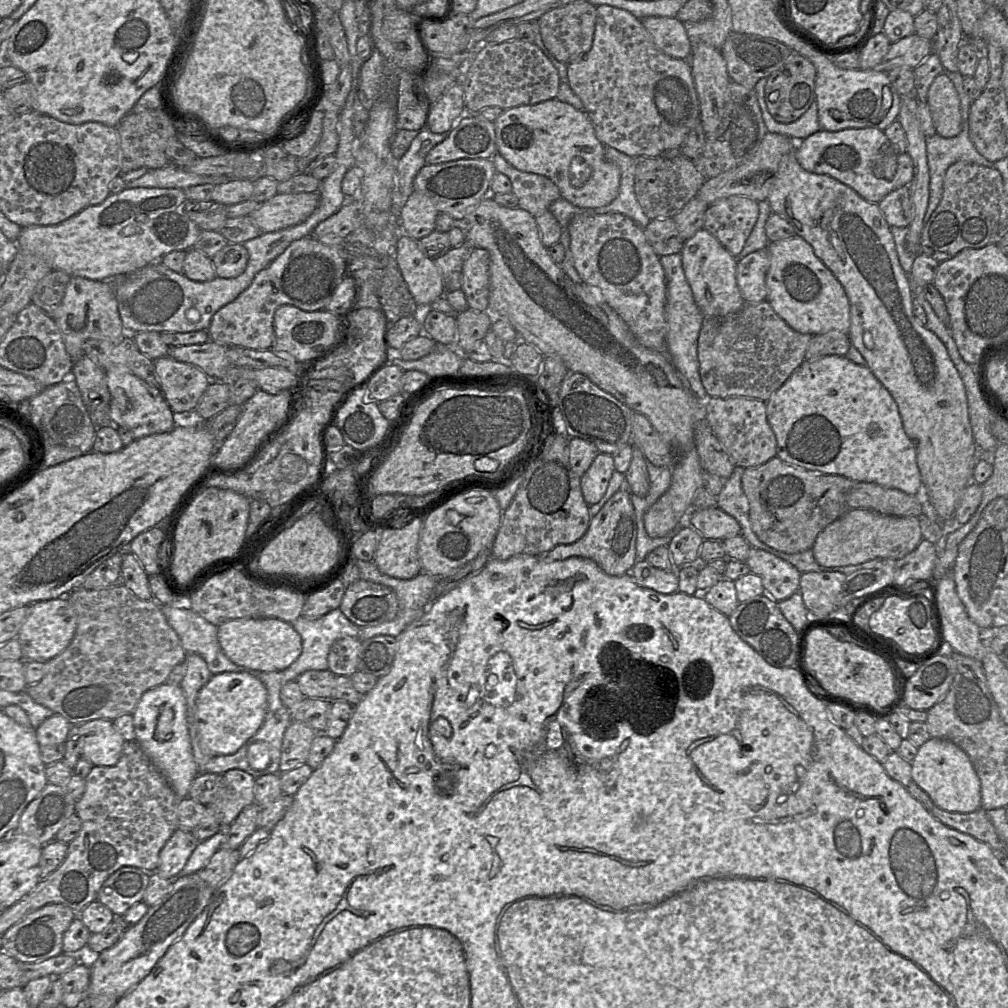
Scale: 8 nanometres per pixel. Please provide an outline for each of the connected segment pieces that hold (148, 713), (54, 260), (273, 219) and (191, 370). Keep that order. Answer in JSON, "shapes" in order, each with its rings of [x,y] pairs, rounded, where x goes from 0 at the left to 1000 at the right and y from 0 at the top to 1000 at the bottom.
{"shapes":[[[[162,678],[145,686],[139,692],[132,707],[134,736],[159,765],[169,778],[175,789],[181,793],[187,790],[192,772],[196,769],[196,762],[192,755],[186,721],[186,702],[183,688],[179,680]]],[[[124,187],[116,192],[108,193],[101,201],[88,204],[69,216],[60,220],[56,223],[48,224],[28,224],[22,225],[18,236],[15,238],[16,243],[20,249],[36,253],[43,257],[51,266],[51,268],[61,268],[71,274],[83,275],[89,278],[107,278],[115,273],[131,271],[139,268],[151,260],[159,260],[159,257],[164,252],[173,248],[188,248],[191,246],[192,241],[195,239],[198,226],[189,219],[182,211],[182,201],[185,199],[185,194],[182,188],[178,187]]],[[[316,190],[275,191],[247,212],[260,231],[272,230],[304,218],[316,202]]],[[[168,353],[153,357],[159,387],[176,414],[193,409],[209,376],[195,363]]]]}

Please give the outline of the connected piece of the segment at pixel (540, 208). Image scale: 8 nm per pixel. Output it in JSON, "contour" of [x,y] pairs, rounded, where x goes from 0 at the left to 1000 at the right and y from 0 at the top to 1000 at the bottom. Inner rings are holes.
{"contour":[[[494,151],[486,158],[492,171],[506,178],[508,191],[514,197],[514,206],[525,210],[528,214],[539,212],[550,199],[557,195],[554,186],[545,177],[513,169]]]}

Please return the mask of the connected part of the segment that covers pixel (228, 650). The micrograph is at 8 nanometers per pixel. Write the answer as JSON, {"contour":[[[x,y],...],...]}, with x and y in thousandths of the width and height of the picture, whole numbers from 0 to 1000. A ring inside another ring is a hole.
{"contour":[[[238,613],[216,621],[216,637],[227,655],[245,666],[273,667],[287,662],[300,647],[300,635],[289,618],[275,613]]]}

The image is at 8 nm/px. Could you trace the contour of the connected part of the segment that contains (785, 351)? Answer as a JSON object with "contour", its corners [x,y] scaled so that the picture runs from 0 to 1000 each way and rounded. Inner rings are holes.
{"contour":[[[761,298],[739,301],[732,310],[718,315],[699,315],[691,338],[696,381],[704,394],[732,393],[761,399],[799,357],[800,347],[806,334],[807,332],[787,327],[771,313]]]}

